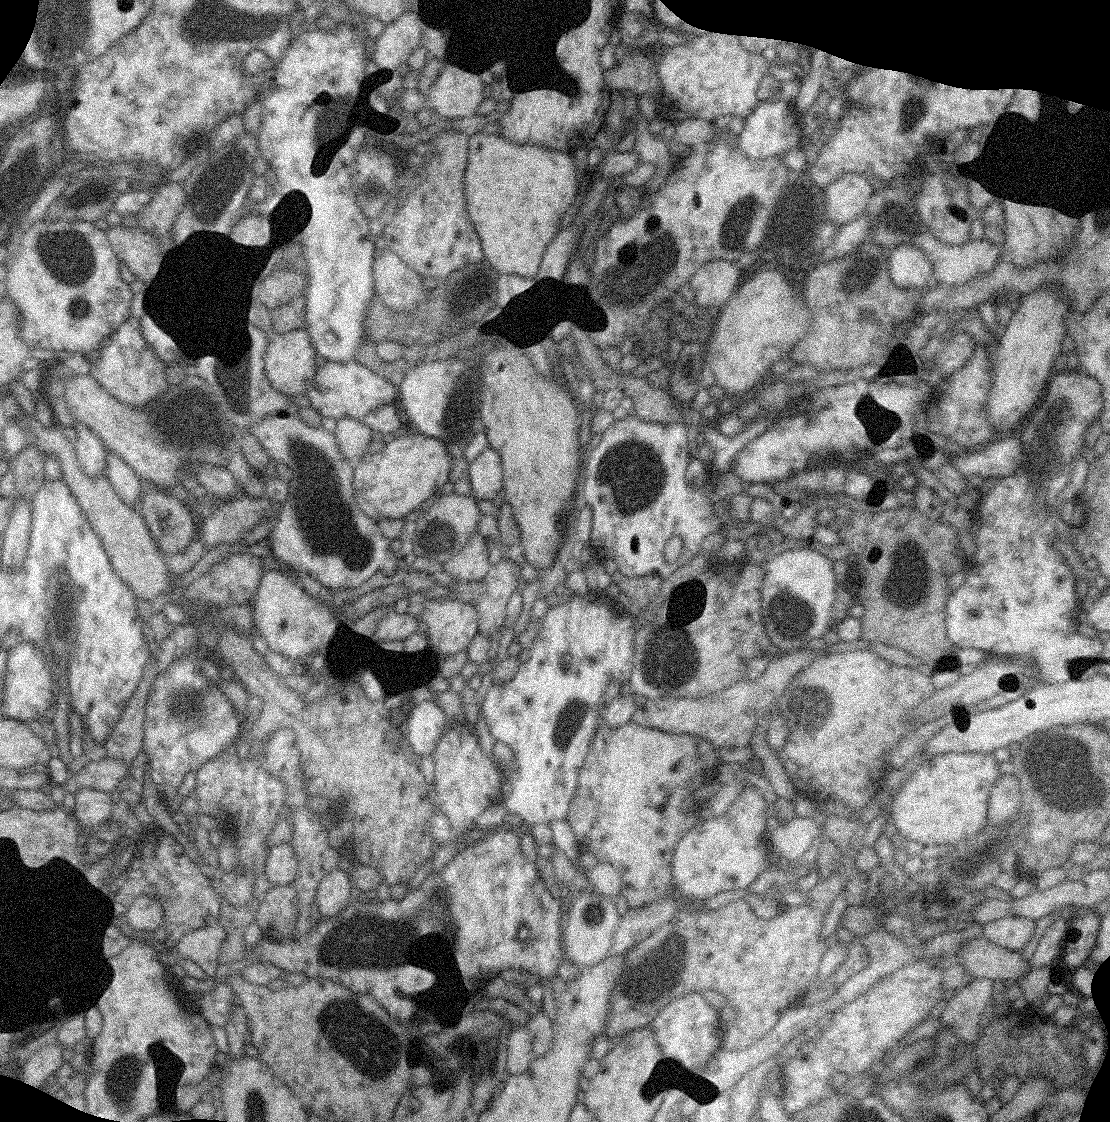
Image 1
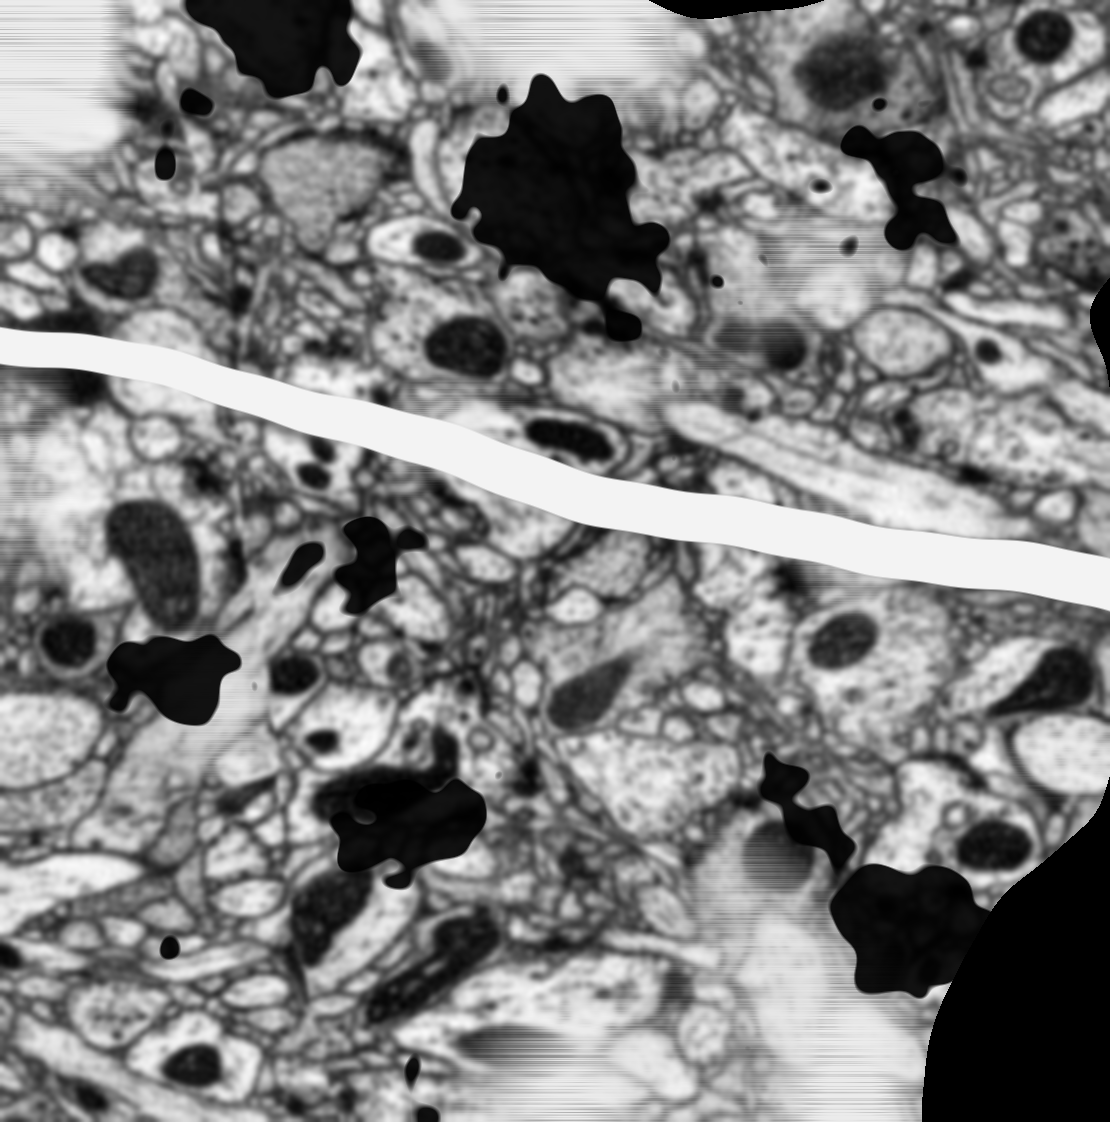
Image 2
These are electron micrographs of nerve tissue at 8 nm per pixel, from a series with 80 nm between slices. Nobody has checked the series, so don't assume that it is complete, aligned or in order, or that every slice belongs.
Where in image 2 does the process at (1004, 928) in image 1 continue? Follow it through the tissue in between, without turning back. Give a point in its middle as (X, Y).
(694, 46)

